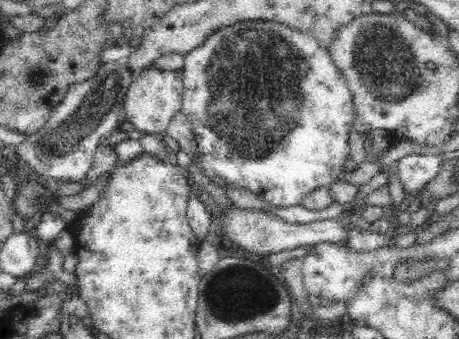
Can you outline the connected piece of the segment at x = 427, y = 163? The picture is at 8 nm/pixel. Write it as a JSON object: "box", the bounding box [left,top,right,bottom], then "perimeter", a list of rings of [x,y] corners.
{"box":[394,153,442,193],"perimeter":[[[411,153],[401,157],[394,163],[397,175],[405,193],[414,193],[420,190],[427,181],[431,181],[437,173],[442,162],[439,154]]]}

